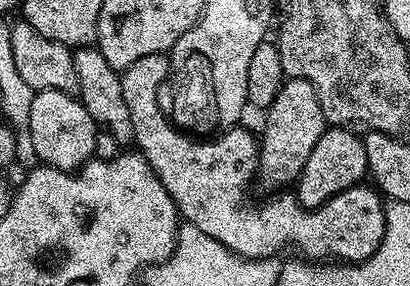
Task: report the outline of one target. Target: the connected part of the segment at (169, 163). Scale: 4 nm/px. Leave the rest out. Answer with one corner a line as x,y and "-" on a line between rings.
154,54
141,56
137,64
129,64
129,68
122,71
121,77
125,104
129,104
133,120
134,145
143,159
151,165
161,184
165,184
165,192
169,192
169,196
179,207
184,223
201,228
205,236
213,236
213,240
225,244
225,248
229,248
241,258
273,258
282,255
281,252
286,246
296,246
303,253
300,255
311,260
331,259
343,264
364,262
369,256
373,256
385,236
387,215
384,199
378,189
360,184
333,196
315,210
304,210
298,198
291,192
276,193
279,195
269,199
264,206
254,206
253,203
247,202
247,185
250,184
251,178
253,182
259,168
259,142
256,135
254,138
247,130
230,128
210,140
204,140
177,129
165,113
164,107
163,110
159,107
159,89
162,86
164,89
170,72
170,57
167,54

